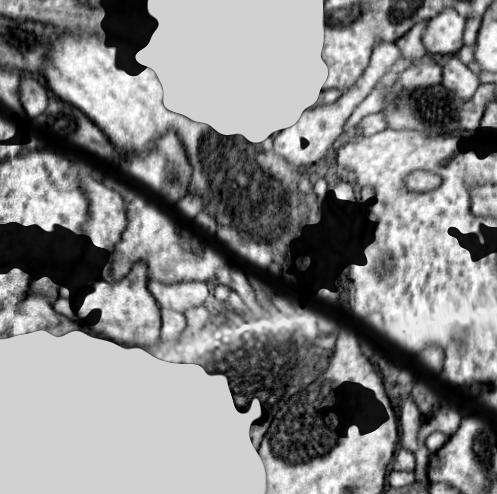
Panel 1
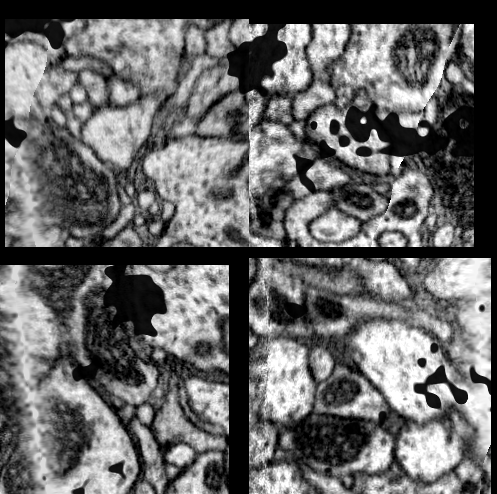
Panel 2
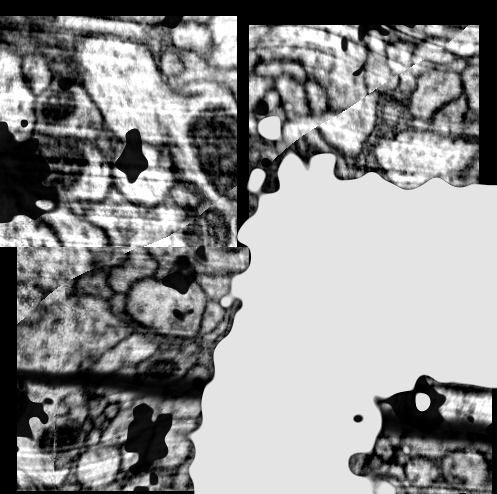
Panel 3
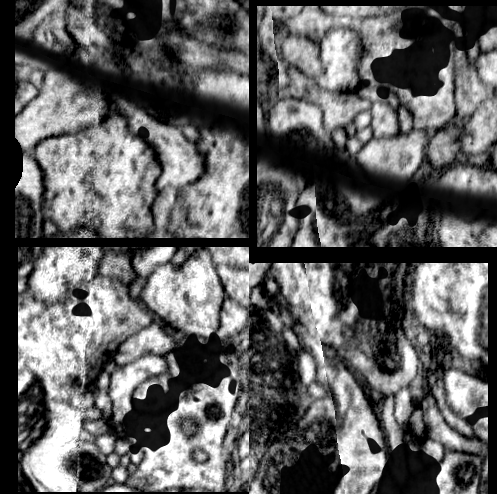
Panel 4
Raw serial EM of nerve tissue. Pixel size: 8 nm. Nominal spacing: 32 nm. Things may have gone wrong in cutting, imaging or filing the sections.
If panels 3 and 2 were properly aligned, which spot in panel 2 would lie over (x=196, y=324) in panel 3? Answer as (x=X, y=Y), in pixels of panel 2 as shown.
(x=384, y=165)

